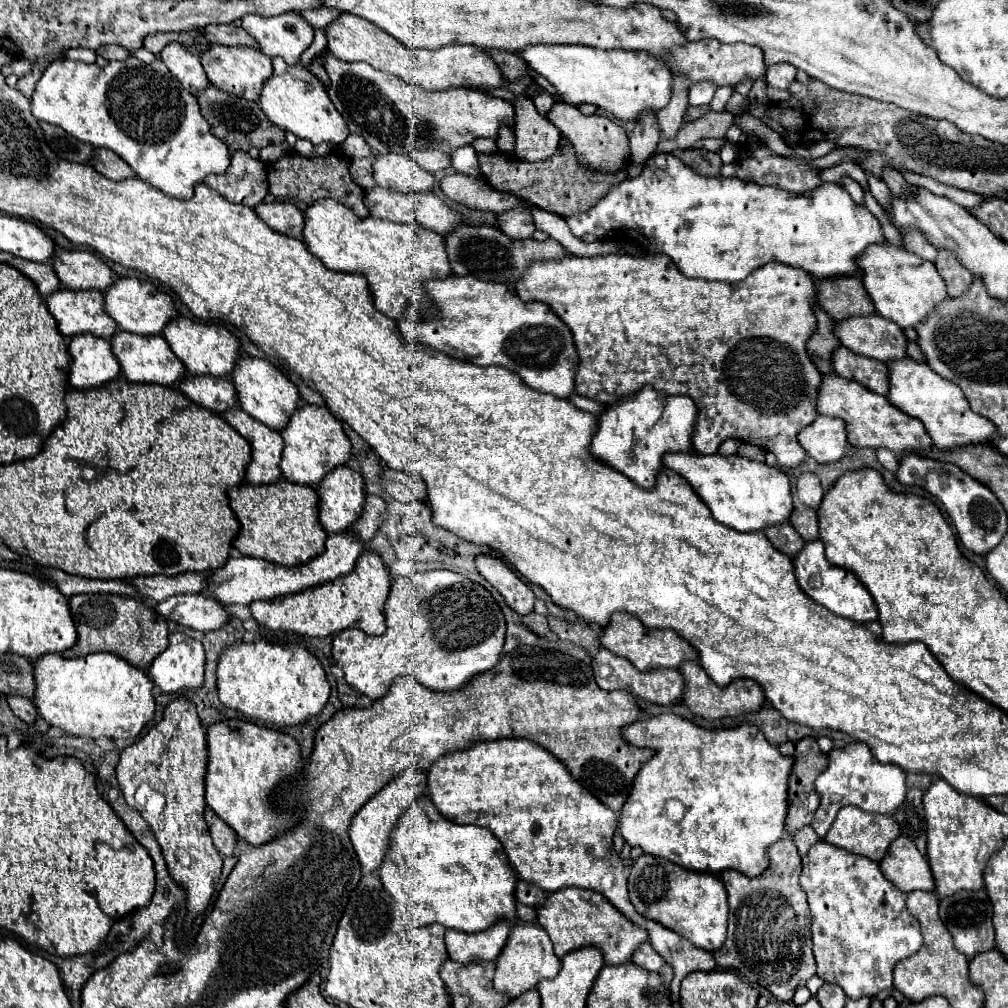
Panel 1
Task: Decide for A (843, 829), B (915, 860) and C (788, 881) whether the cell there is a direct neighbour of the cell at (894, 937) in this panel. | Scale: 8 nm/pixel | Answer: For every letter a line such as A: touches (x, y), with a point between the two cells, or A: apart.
A: touches (850, 851)
B: touches (890, 880)
C: touches (810, 915)

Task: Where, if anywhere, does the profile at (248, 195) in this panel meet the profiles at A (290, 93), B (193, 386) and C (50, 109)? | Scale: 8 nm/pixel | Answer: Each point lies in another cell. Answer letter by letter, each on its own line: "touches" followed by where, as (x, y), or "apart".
A: apart
B: apart
C: touches (221, 174)

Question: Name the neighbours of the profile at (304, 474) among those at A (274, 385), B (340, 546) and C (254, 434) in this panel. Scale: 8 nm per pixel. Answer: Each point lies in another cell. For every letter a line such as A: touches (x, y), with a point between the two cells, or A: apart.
A: touches (291, 416)
B: apart
C: touches (282, 454)

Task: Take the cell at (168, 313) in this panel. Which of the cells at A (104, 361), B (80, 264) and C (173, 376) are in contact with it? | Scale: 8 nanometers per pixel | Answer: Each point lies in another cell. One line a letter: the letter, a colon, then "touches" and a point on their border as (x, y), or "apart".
A: apart
B: touches (111, 285)
C: touches (140, 335)

